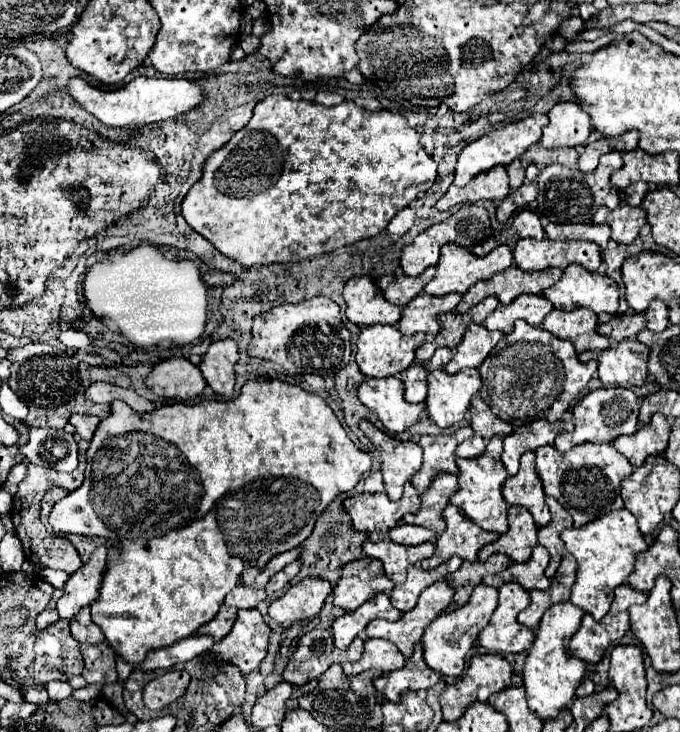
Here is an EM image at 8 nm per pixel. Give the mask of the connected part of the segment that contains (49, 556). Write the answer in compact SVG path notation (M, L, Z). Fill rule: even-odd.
M80 440L80 442L78 442L80 464L78 464L78 468L71 473L57 473L55 470L52 470L52 468L29 463L28 476L22 480L18 492L16 492L14 500L12 500L12 510L10 510L12 522L14 522L14 526L16 526L16 536L20 538L26 556L28 556L34 564L40 564L40 566L52 568L52 570L64 570L66 574L74 574L74 572L82 566L82 558L80 558L78 550L72 546L72 542L66 537L56 536L46 532L44 524L40 522L40 502L44 494L46 494L52 486L66 488L70 493L82 485L84 480L84 466L86 466L86 460L84 460L86 448L88 448L88 442L86 442L86 440ZM38 498L40 498L40 502L38 502Z

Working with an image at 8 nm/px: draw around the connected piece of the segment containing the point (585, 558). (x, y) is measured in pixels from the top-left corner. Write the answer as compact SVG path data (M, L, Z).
M624 508L618 512L604 514L582 528L564 530L560 538L564 540L566 550L578 562L578 574L572 586L570 602L574 602L584 612L592 614L594 620L602 620L602 616L610 610L614 588L626 582L626 578L634 572L636 554L648 548L644 536L638 530L638 520Z

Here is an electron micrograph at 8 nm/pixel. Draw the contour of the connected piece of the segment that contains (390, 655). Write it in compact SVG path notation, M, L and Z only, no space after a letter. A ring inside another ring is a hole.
M368 638L364 642L364 654L358 662L344 662L342 670L352 676L352 674L360 674L364 670L370 668L378 668L382 672L392 672L398 670L406 664L406 658L402 654L398 654L398 648L386 640L376 640L376 638Z

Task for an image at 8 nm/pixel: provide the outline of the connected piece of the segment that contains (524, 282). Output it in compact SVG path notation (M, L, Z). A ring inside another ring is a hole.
M510 266L504 274L496 274L486 284L482 282L482 288L486 286L486 294L494 294L502 304L510 304L514 298L518 298L524 292L534 290L534 282L540 282L546 274L530 274L520 272L516 266Z

